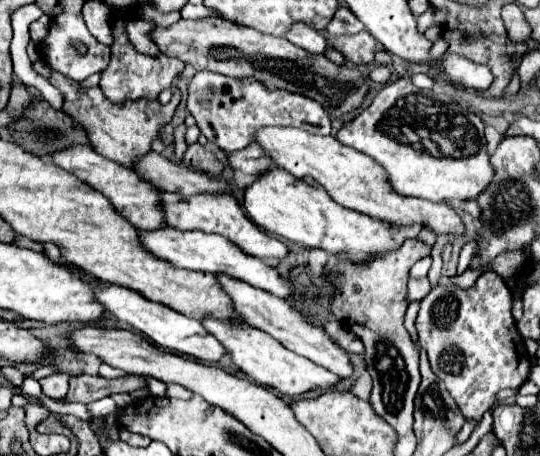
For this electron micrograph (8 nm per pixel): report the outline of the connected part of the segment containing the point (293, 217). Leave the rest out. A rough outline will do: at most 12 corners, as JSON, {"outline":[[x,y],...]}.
{"outline":[[277,166],[245,188],[263,230],[353,262],[419,236]]}

